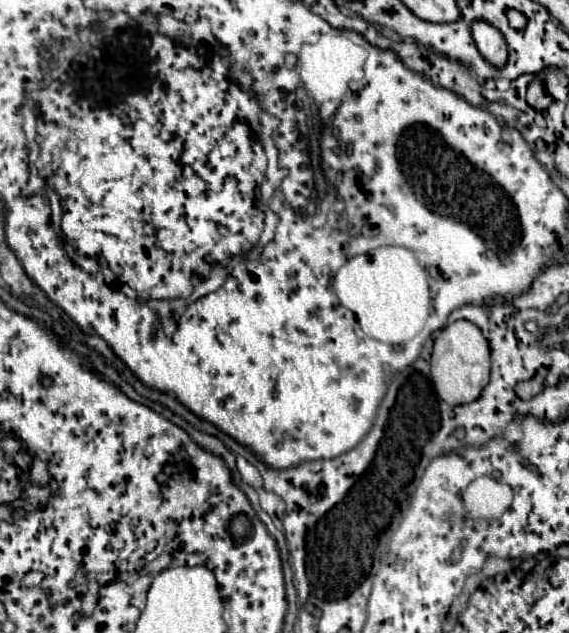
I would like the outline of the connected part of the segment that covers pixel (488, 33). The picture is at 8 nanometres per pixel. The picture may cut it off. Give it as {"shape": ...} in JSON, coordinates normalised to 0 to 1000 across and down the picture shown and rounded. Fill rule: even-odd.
{"shape":[[[830,33],[830,58],[833,68],[840,74],[840,81],[872,106],[882,106],[882,100],[889,100],[889,65],[882,58],[882,52],[861,39],[858,33]]]}

